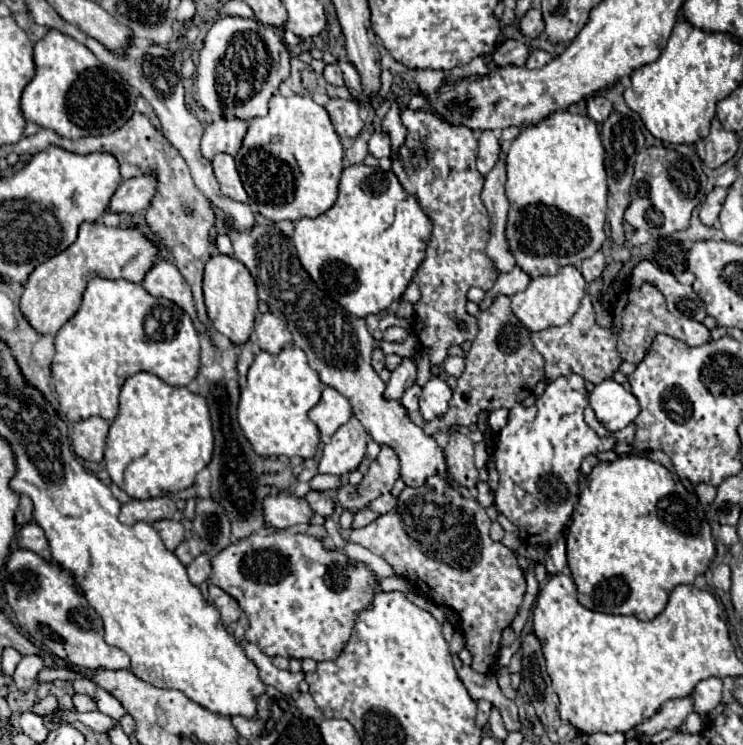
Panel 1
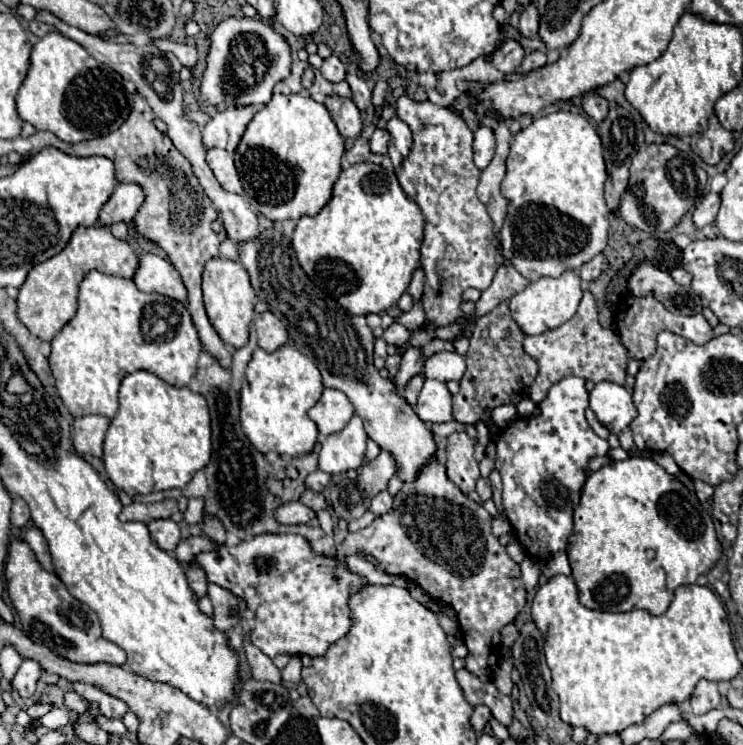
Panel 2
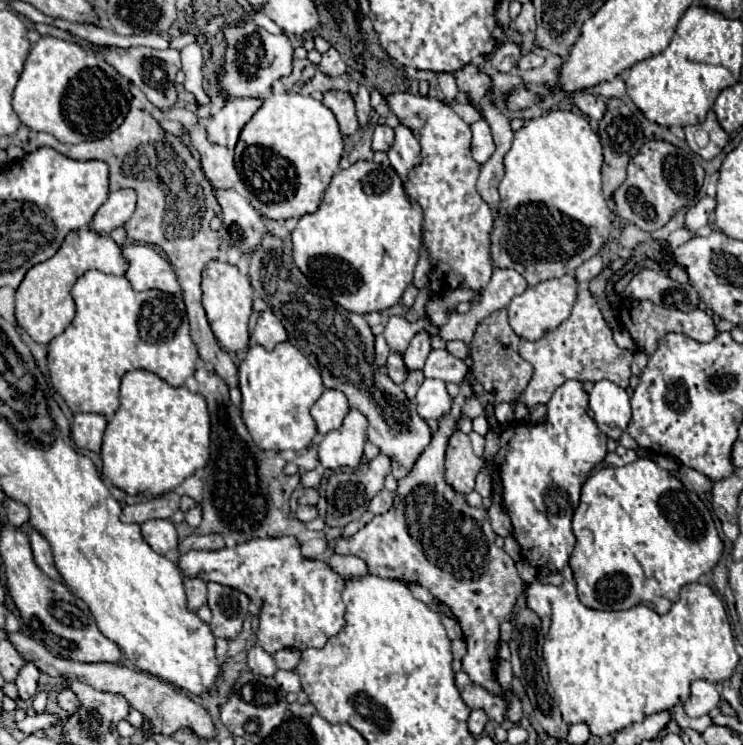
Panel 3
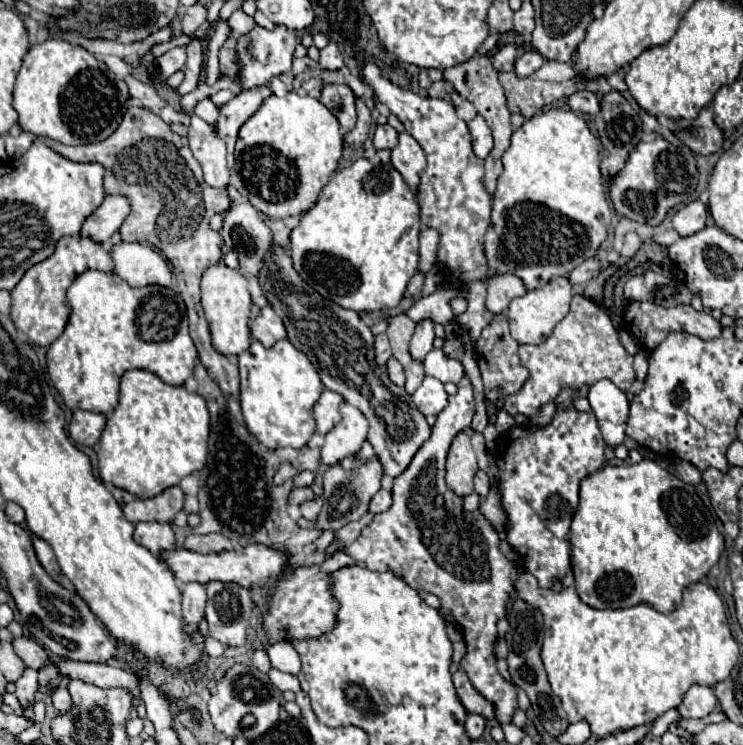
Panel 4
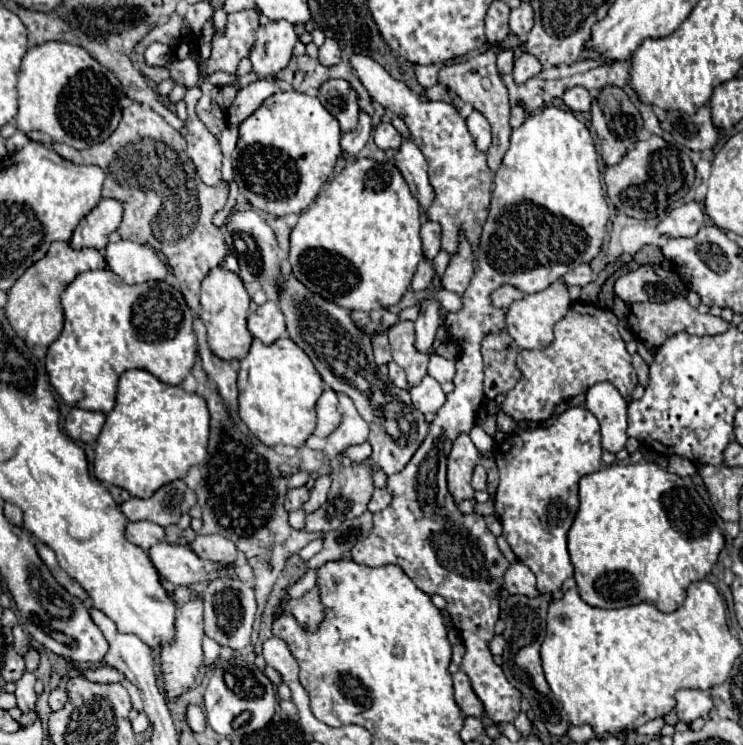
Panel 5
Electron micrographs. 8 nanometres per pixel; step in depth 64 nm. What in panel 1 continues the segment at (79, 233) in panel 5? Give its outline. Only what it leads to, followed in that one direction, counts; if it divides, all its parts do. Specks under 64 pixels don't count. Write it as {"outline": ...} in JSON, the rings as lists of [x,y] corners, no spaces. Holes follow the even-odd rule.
{"outline":[[[142,174],[134,176],[130,180],[122,180],[120,188],[110,200],[110,210],[118,214],[140,214],[150,206],[150,200],[154,198],[158,190],[158,176],[156,174]]]}

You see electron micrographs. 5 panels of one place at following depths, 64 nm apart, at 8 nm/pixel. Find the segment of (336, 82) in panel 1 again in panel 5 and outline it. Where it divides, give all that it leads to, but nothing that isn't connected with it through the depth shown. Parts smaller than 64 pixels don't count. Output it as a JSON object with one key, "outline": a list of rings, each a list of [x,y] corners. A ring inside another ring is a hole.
{"outline":[[[326,38],[324,46],[320,48],[318,62],[320,62],[322,66],[336,66],[336,64],[340,62],[340,48],[338,48],[336,40],[332,40],[332,38]]]}

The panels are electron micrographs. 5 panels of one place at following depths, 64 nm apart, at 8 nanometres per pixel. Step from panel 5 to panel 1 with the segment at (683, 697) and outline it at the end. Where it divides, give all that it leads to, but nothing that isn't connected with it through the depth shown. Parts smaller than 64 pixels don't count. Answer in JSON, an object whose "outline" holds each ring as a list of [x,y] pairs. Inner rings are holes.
{"outline":[[[712,676],[712,678],[698,682],[698,686],[692,692],[694,710],[700,712],[700,714],[714,710],[722,700],[722,686],[724,686],[724,682],[718,676]]]}

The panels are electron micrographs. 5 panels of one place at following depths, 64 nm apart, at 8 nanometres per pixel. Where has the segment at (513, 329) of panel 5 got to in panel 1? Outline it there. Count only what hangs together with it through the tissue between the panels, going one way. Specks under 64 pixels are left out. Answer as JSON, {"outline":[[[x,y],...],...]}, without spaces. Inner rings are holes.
{"outline":[[[562,266],[554,276],[538,276],[534,280],[530,280],[526,290],[514,294],[512,312],[532,332],[544,330],[550,326],[560,326],[572,318],[572,314],[580,306],[584,292],[586,292],[586,280],[584,280],[582,272],[576,266]]]}

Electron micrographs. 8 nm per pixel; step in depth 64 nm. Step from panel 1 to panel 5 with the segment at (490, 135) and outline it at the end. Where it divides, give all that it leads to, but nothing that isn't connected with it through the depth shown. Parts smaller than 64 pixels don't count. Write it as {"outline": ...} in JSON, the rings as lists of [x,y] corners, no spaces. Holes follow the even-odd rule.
{"outline":[[[474,110],[474,112],[468,116],[466,124],[468,124],[468,130],[470,130],[474,142],[476,142],[476,148],[478,148],[480,152],[488,152],[488,148],[490,148],[490,144],[492,144],[492,132],[490,132],[488,120],[486,120],[478,110]]]}

